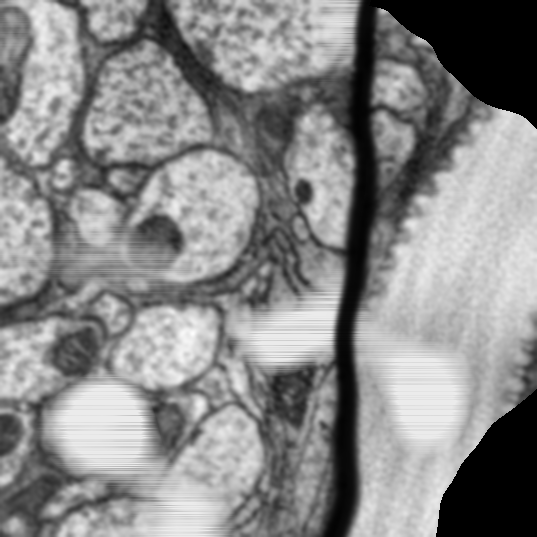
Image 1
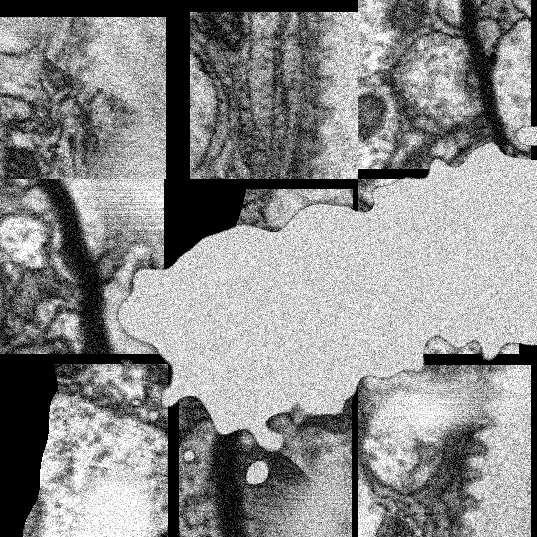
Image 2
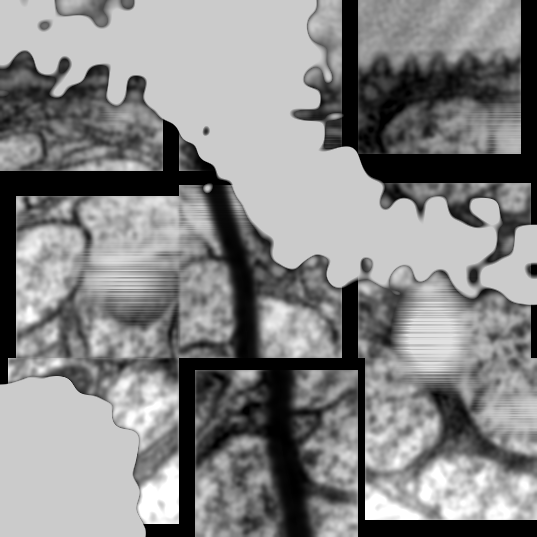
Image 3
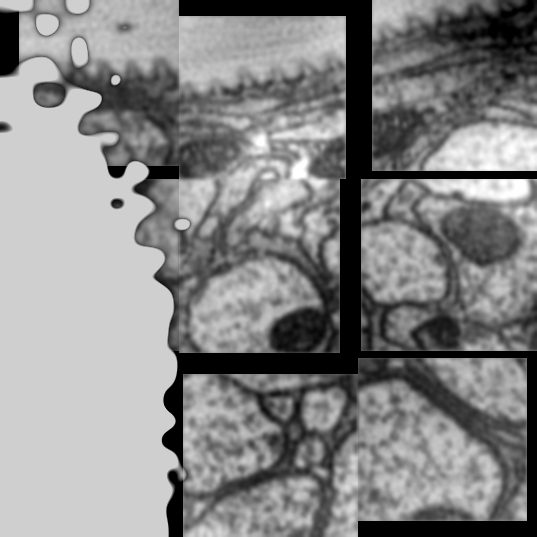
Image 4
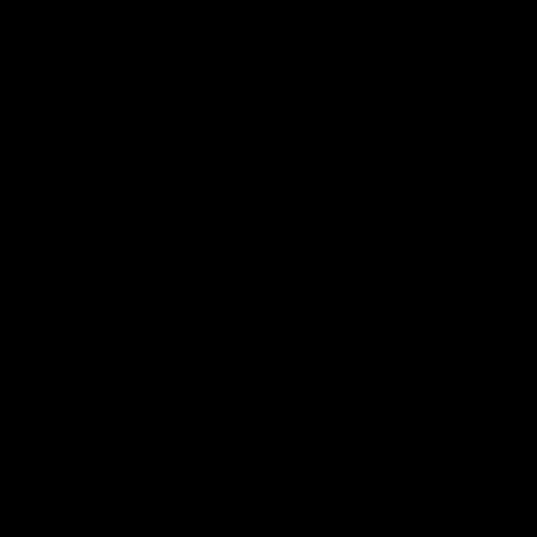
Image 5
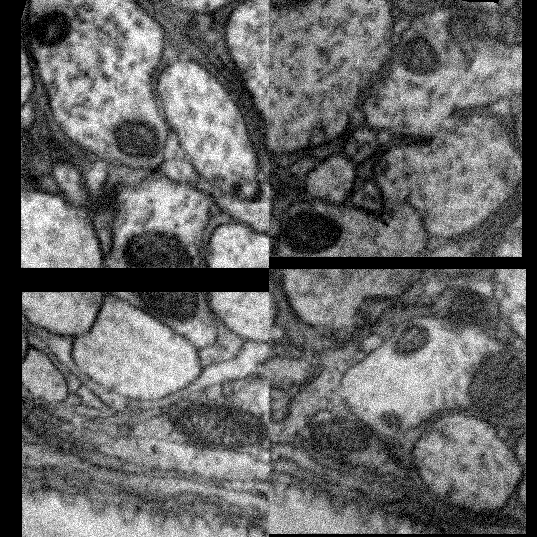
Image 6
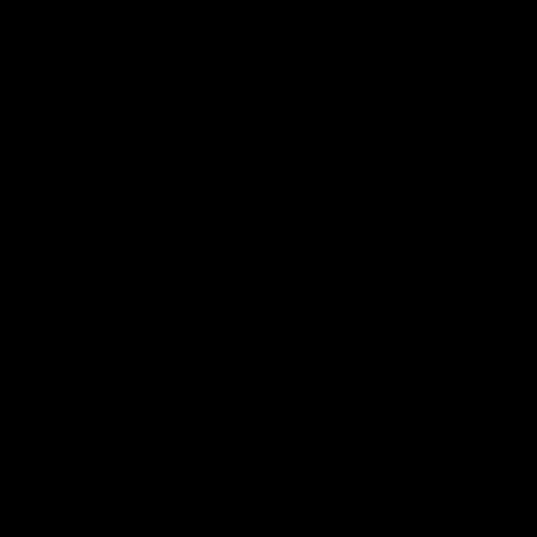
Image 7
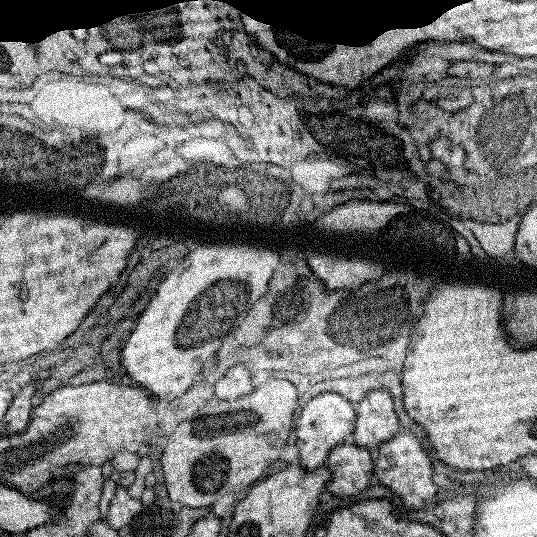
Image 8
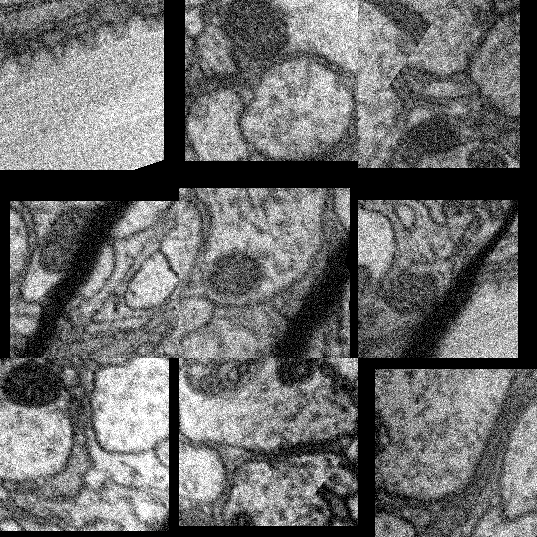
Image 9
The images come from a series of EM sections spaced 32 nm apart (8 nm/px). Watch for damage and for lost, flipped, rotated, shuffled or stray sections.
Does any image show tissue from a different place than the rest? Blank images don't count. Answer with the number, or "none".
8

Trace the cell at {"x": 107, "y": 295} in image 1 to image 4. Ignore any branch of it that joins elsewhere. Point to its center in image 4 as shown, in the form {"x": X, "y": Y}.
{"x": 401, "y": 323}

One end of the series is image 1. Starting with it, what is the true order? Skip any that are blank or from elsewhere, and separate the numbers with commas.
1, 2, 3, 4, 6, 9

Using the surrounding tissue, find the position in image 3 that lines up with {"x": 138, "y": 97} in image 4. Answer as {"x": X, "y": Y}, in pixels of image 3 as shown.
{"x": 408, "y": 87}

